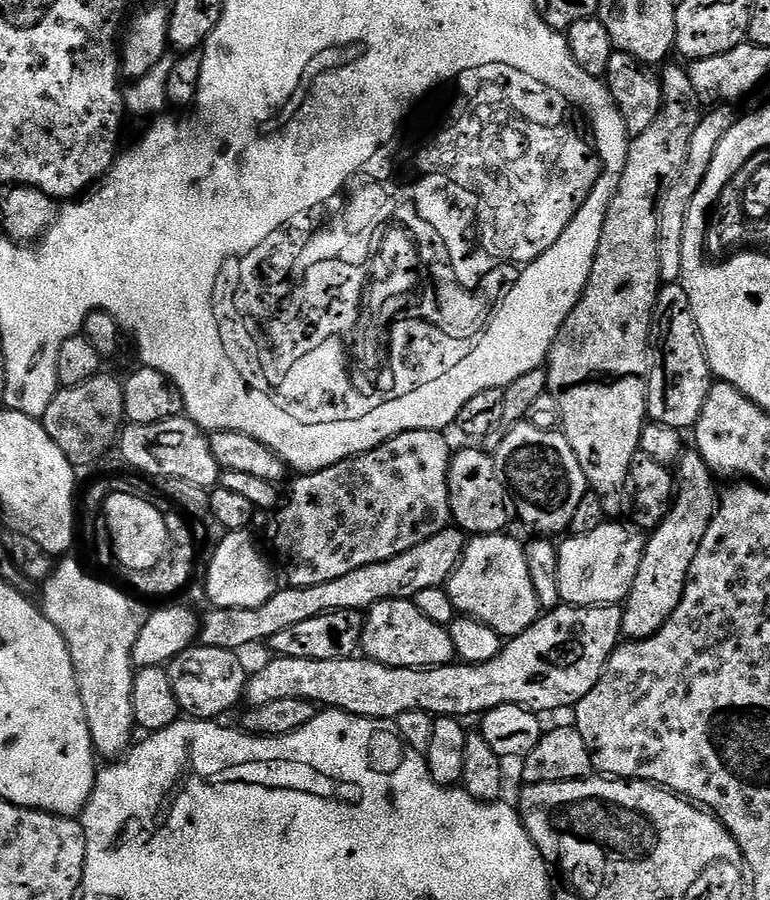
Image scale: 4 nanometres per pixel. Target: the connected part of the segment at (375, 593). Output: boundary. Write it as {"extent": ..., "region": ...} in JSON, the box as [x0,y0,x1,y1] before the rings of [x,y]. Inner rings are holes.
{"extent":[198,526,466,652],"region":[[[449,526],[434,534],[434,538],[426,538],[426,542],[418,542],[414,550],[406,550],[406,554],[398,554],[386,562],[374,562],[370,566],[361,566],[351,574],[345,574],[342,578],[334,578],[334,582],[322,582],[322,586],[302,586],[294,588],[291,586],[281,587],[262,606],[257,608],[214,608],[209,607],[205,616],[199,617],[200,631],[198,640],[205,648],[225,648],[231,652],[248,648],[259,640],[268,642],[282,630],[297,625],[298,622],[307,622],[310,618],[318,618],[324,612],[360,612],[373,608],[383,600],[412,600],[418,594],[418,590],[427,588],[438,588],[447,585],[448,577],[456,569],[460,555],[464,553],[466,536],[461,529]]]}

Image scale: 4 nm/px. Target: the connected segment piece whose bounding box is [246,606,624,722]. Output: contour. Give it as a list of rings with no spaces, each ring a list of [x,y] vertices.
[[[561,606],[545,611],[536,623],[527,628],[521,636],[513,636],[501,647],[490,662],[466,664],[453,662],[437,668],[391,668],[367,658],[314,662],[310,658],[281,656],[272,658],[248,677],[246,700],[251,706],[262,706],[274,702],[274,698],[302,698],[332,710],[349,712],[355,716],[368,716],[372,720],[395,721],[404,712],[418,710],[428,712],[434,718],[442,716],[479,717],[494,706],[520,704],[531,708],[537,714],[556,712],[559,708],[571,709],[579,700],[586,698],[590,690],[604,673],[606,662],[622,640],[623,611],[616,606],[602,608],[574,608]]]

